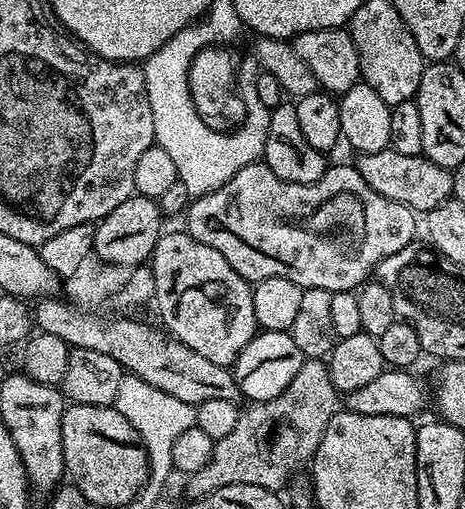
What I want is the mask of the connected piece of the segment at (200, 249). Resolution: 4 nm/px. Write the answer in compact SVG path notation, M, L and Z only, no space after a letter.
M187 231L165 232L161 235L152 252L150 264L154 275L154 306L160 312L159 324L173 338L203 358L227 367L235 365L242 347L246 347L246 343L250 343L250 339L258 332L250 282L238 275L238 271L226 263L226 258L219 251L214 251L214 247L206 247L206 243L198 243L198 239L191 237Z

